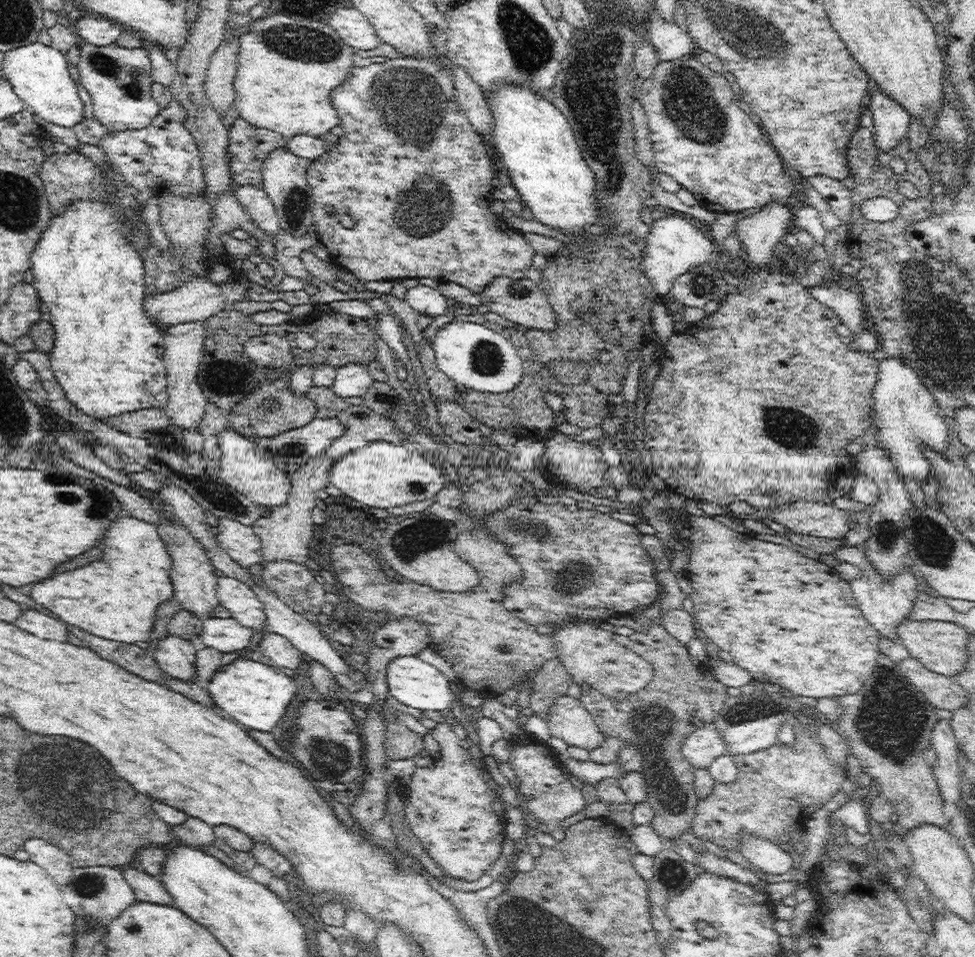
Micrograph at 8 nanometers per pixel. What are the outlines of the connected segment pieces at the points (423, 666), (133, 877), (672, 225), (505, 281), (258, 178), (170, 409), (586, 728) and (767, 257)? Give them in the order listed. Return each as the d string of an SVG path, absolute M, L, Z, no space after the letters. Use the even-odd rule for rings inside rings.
M418 655L394 658L388 664L386 682L392 696L410 708L439 711L450 709L454 704L455 694L450 689L450 680L446 674L432 664L422 661Z
M136 864L124 867L123 874L134 890L137 902L174 906L172 896L160 878L147 874Z
M679 213L667 215L650 224L644 260L642 260L642 271L652 281L652 287L658 293L659 298L662 298L664 295L670 295L674 280L689 271L690 268L700 266L700 264L716 266L716 262L718 262L717 249L718 246L714 244L712 238L708 238L704 234L704 230L699 228L696 221Z
M498 276L492 280L481 292L481 302L486 305L490 311L503 316L514 322L516 325L524 326L527 329L536 329L540 331L550 331L556 328L556 313L552 309L546 293L538 287L531 279L508 278L507 276Z
M239 116L229 128L227 150L233 185L263 186L262 163L272 150L286 146L284 135L250 124Z
M203 321L179 322L165 330L163 363L167 368L168 403L164 410L171 424L183 430L199 430L208 404L198 384L198 370L204 358L204 338L206 325Z
M567 694L558 696L550 706L548 728L550 736L561 738L568 746L592 750L604 742L604 733L598 729L594 717L579 701Z
M772 200L759 212L737 222L735 234L742 243L743 261L748 264L748 269L768 269L774 251L779 247L779 238L793 221L788 203Z

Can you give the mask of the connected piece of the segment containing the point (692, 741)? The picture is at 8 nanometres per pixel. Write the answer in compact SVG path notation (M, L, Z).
M714 722L693 730L682 745L682 755L692 763L692 767L708 769L717 756L725 753L726 741Z

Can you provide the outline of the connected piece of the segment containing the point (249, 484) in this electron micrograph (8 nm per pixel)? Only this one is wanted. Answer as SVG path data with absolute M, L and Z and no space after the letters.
M233 429L219 433L221 460L217 476L261 507L286 504L290 494L290 480L287 470L275 463L268 451L258 444L257 438L244 437Z

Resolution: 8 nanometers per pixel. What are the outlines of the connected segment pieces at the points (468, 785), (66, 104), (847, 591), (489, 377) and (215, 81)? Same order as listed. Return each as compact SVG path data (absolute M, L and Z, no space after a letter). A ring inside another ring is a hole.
M438 722L429 732L438 741L440 756L434 760L432 766L416 767L410 782L406 782L406 823L410 831L419 838L430 858L437 862L442 873L456 880L474 882L491 871L492 864L502 854L502 844L507 838L505 827L501 826L492 809L492 802L499 797L484 780L484 763L483 767L478 766L468 749L460 746L460 737L456 735L452 724Z
M42 42L12 48L4 54L1 70L13 91L26 107L44 120L73 128L84 119L84 103L78 97L78 87L70 77L67 56Z
M685 514L684 518L689 521L692 531L685 573L694 591L688 597L688 606L701 635L729 652L733 661L753 679L779 684L794 698L846 696L864 686L877 668L881 636L862 616L849 581L842 580L836 568L788 546L757 540L754 535L746 546L744 538L748 536L740 536L708 515Z
M450 322L436 332L432 345L438 368L458 388L490 393L509 392L524 376L523 362L512 342L482 324Z
M225 27L223 41L211 57L206 74L206 94L220 115L225 116L231 104L234 104L233 85L238 63L239 38L234 37L234 27Z

